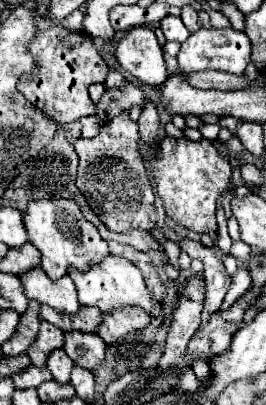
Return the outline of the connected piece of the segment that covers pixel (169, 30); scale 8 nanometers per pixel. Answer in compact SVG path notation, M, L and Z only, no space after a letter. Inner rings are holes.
M166 16L166 18L162 18L160 28L162 28L166 40L174 40L174 42L180 42L180 44L190 36L188 28L182 24L182 20L178 16Z

